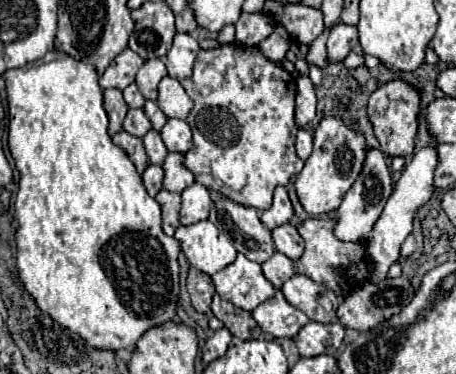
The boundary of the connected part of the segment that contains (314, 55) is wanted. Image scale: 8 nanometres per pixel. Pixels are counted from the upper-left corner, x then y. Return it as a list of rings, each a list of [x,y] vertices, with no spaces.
[[[325,29],[321,37],[317,37],[313,43],[311,43],[311,49],[307,53],[307,61],[317,65],[317,67],[325,67],[327,65],[327,57],[325,57],[325,41],[329,36],[330,29]]]

